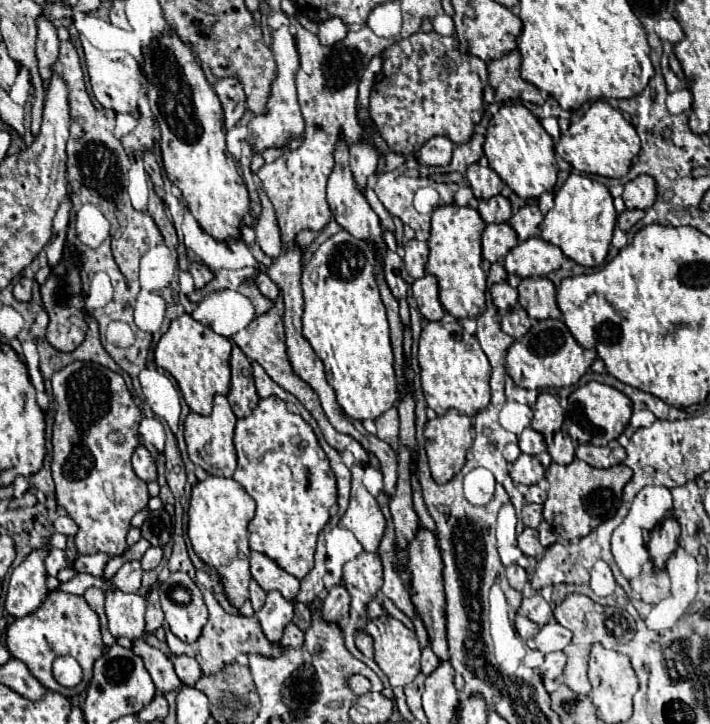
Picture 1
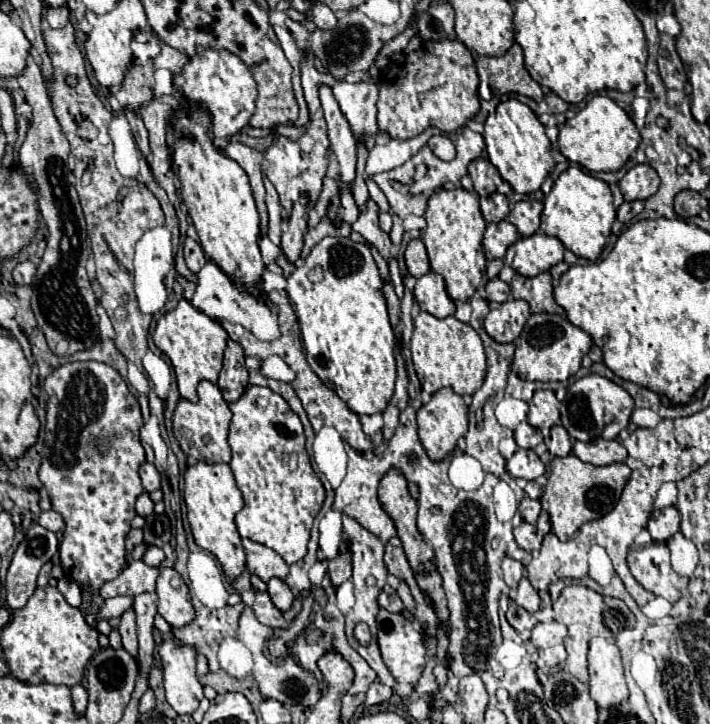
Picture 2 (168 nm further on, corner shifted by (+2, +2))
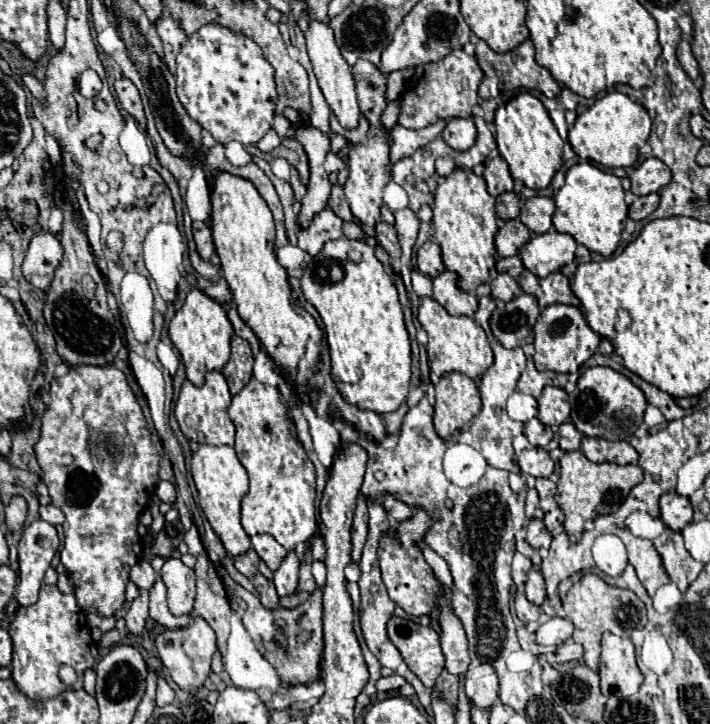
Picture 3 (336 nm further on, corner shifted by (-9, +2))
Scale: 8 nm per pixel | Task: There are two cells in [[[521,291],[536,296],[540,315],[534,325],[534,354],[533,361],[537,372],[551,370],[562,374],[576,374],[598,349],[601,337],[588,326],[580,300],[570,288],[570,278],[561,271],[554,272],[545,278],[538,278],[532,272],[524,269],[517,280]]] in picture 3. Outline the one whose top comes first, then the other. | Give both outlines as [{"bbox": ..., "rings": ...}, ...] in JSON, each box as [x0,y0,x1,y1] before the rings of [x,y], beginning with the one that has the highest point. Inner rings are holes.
[{"bbox":[517,269,580,309],"rings":[[[524,269],[517,281],[523,293],[536,296],[541,309],[546,309],[552,304],[580,307],[580,300],[570,288],[570,278],[561,271],[554,272],[545,278],[538,278]]]},{"bbox":[533,304,601,374],"rings":[[[552,304],[552,306],[541,309],[540,315],[536,319],[534,325],[534,348],[536,353],[534,354],[533,361],[537,372],[544,372],[545,370],[551,370],[552,372],[559,372],[562,374],[576,374],[580,372],[582,366],[587,360],[591,358],[598,349],[601,337],[588,326],[581,307],[567,306],[565,304]]]}]

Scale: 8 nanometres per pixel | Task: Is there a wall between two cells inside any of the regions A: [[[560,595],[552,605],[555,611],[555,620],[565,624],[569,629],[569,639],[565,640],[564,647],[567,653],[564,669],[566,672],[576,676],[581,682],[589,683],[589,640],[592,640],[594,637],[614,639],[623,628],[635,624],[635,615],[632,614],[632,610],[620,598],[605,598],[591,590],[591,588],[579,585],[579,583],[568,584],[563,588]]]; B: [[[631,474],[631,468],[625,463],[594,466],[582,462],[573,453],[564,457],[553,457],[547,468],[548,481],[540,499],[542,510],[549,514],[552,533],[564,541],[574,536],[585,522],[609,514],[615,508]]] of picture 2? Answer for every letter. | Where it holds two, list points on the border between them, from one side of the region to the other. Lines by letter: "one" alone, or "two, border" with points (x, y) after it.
A: one
B: one

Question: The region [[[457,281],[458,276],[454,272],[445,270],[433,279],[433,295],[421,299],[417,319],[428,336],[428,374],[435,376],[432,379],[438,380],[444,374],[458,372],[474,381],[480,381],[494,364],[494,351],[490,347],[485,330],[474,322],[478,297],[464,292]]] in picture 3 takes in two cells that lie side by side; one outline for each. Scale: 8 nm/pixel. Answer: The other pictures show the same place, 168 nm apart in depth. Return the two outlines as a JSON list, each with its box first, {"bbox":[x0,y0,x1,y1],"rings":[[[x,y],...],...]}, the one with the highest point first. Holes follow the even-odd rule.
[{"bbox":[431,270,478,319],"rings":[[[445,270],[433,279],[434,293],[431,296],[442,305],[452,316],[468,316],[474,319],[478,309],[478,297],[464,292],[458,286],[458,276],[454,272]]]},{"bbox":[417,297,494,381],"rings":[[[425,297],[421,299],[417,319],[428,336],[428,374],[435,376],[432,379],[438,380],[444,374],[458,372],[474,381],[480,381],[494,364],[494,351],[490,347],[487,334],[473,318],[452,316],[432,297]]]}]

